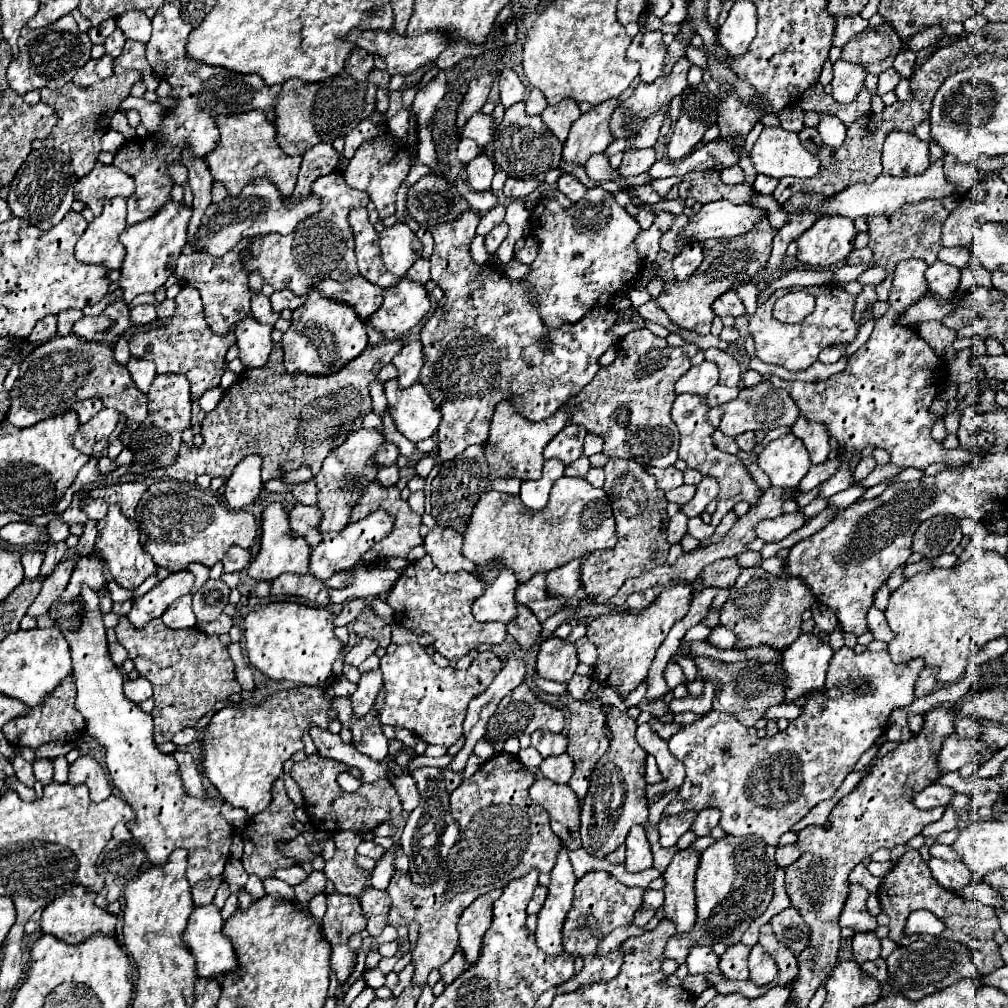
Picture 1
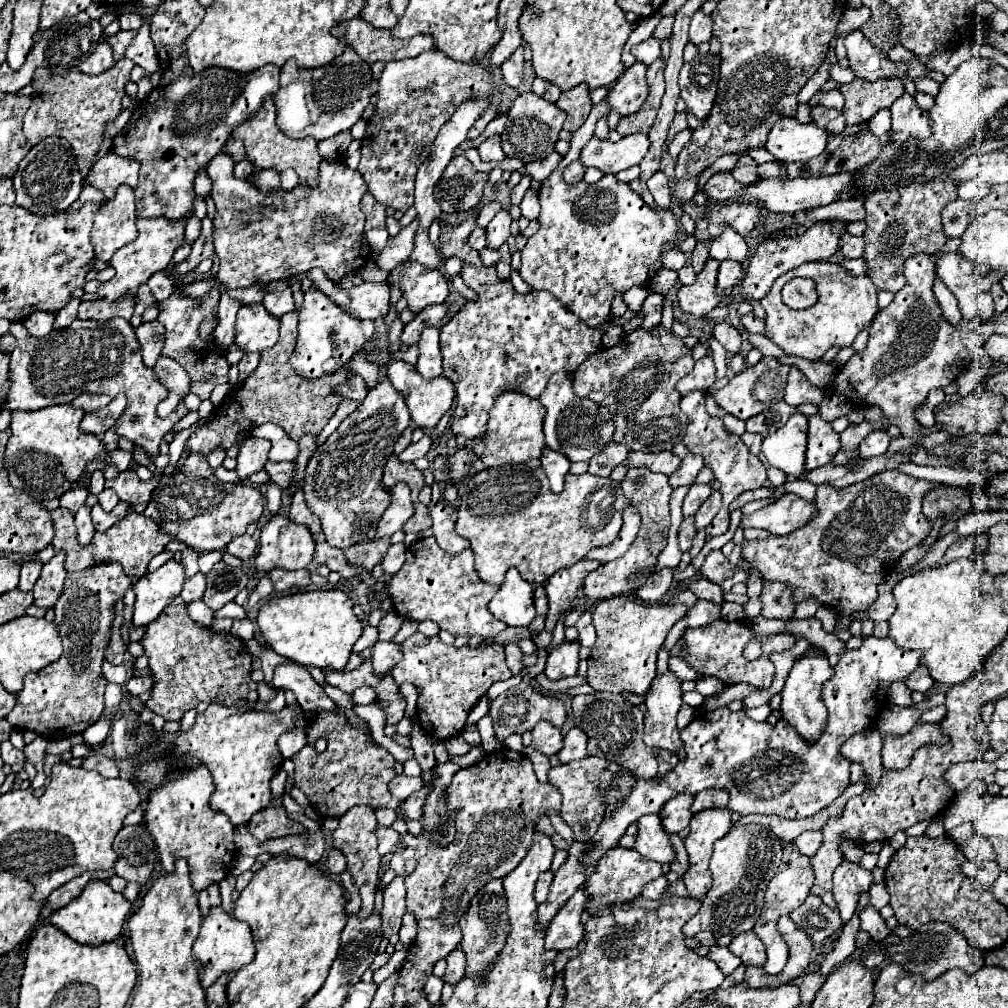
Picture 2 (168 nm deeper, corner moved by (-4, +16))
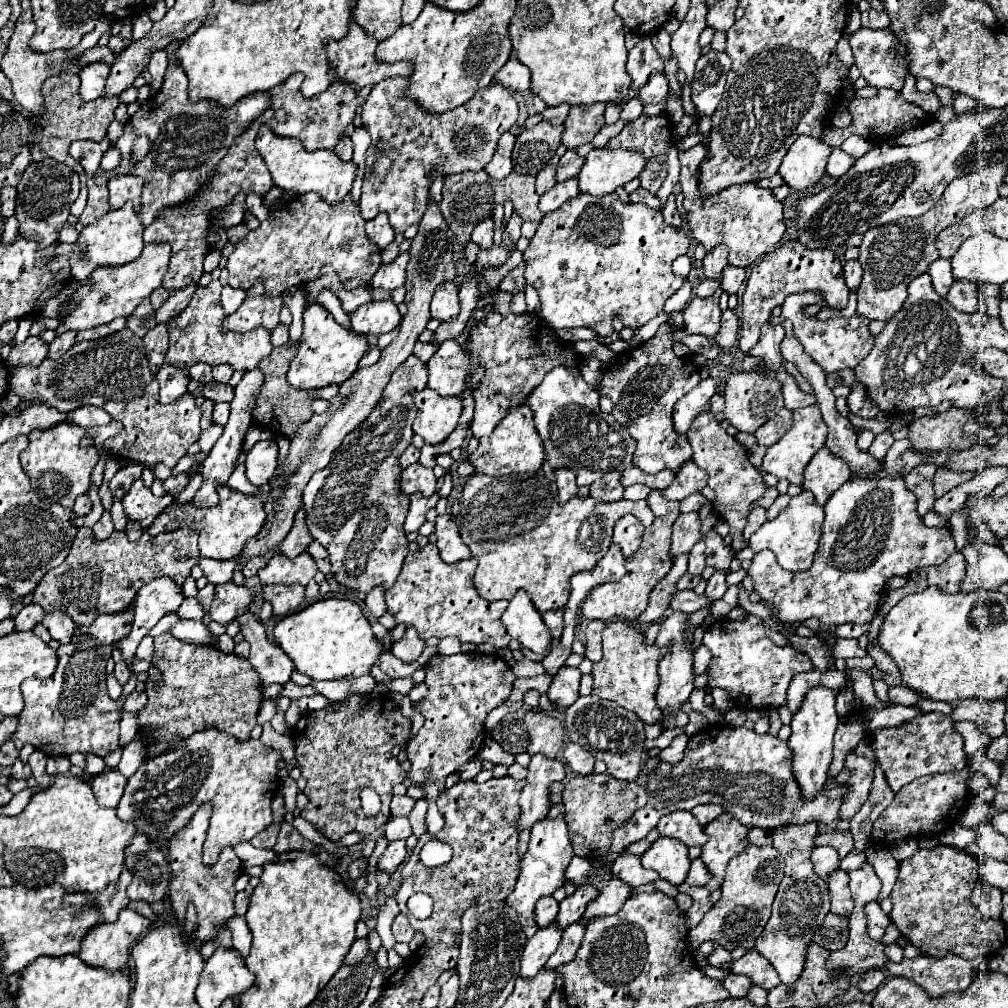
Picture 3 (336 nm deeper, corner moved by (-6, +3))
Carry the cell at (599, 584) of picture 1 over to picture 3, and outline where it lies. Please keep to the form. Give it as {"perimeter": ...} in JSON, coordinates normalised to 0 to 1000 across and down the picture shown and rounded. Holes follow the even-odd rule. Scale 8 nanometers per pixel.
{"perimeter":[[[648,487],[642,493],[642,497],[644,497],[644,503],[648,505],[648,509],[652,511],[652,515],[648,517],[648,521],[640,523],[638,539],[630,547],[630,551],[626,555],[620,555],[622,570],[616,576],[612,576],[612,578],[600,578],[600,580],[594,580],[594,582],[586,584],[586,588],[580,592],[580,596],[576,598],[576,610],[582,612],[584,616],[588,616],[588,614],[606,616],[608,612],[614,612],[616,616],[630,616],[634,612],[634,608],[638,608],[638,604],[642,602],[642,594],[644,594],[646,584],[666,564],[666,557],[664,557],[666,521],[668,521],[668,517],[674,511],[674,499],[660,495],[656,491],[656,487]]]}

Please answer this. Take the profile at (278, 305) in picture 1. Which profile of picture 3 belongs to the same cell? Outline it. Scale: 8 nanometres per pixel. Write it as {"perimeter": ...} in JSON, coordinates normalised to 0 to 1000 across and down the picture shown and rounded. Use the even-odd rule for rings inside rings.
{"perimeter":[[[372,299],[366,303],[358,303],[348,314],[348,322],[352,330],[362,332],[380,332],[390,328],[398,320],[396,307],[390,299]]]}

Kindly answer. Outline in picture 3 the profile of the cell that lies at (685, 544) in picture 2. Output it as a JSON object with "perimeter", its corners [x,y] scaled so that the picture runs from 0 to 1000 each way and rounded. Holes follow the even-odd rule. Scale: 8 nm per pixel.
{"perimeter":[[[691,537],[691,541],[684,549],[684,568],[695,570],[699,564],[699,539]]]}

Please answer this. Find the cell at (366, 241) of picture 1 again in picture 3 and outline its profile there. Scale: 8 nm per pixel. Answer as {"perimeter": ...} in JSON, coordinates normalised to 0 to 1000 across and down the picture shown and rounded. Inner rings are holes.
{"perimeter":[[[378,211],[376,215],[372,215],[370,219],[364,221],[364,235],[366,235],[370,241],[374,241],[378,247],[382,247],[386,241],[390,241],[392,229],[390,229],[390,225],[386,223],[384,211]]]}

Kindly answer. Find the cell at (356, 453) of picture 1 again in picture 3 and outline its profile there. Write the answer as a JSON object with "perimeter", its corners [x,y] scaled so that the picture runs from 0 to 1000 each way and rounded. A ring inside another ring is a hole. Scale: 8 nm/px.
{"perimeter":[[[408,352],[382,384],[370,410],[338,439],[324,465],[314,467],[301,489],[303,517],[309,533],[326,547],[328,568],[336,580],[366,588],[370,582],[392,580],[400,555],[404,553],[404,533],[400,519],[406,507],[406,491],[398,487],[396,453],[408,441],[410,416],[414,404],[410,388],[424,384],[424,362]]]}

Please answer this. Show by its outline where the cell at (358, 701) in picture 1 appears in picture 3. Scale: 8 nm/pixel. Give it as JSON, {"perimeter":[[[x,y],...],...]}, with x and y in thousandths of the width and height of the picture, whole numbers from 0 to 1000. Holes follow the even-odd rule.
{"perimeter":[[[406,622],[402,626],[402,630],[390,640],[390,650],[398,652],[402,658],[408,658],[418,650],[420,644],[422,644],[422,636],[416,634],[416,630],[410,622]]]}

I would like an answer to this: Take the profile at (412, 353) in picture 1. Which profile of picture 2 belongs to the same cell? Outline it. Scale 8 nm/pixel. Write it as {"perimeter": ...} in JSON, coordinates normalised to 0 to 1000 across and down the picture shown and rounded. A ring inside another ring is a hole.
{"perimeter":[[[432,323],[420,325],[414,343],[416,343],[416,357],[412,361],[412,367],[424,377],[436,373],[439,369],[438,367],[438,347],[436,347],[436,325]]]}

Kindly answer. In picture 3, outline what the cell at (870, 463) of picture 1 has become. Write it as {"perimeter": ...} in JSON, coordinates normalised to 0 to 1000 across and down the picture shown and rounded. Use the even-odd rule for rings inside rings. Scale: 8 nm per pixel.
{"perimeter":[[[876,428],[876,430],[868,432],[868,436],[866,436],[864,443],[862,443],[862,449],[864,449],[866,453],[870,453],[872,457],[876,457],[876,453],[878,453],[880,445],[886,441],[886,438],[888,438],[886,432],[884,432],[882,428]]]}

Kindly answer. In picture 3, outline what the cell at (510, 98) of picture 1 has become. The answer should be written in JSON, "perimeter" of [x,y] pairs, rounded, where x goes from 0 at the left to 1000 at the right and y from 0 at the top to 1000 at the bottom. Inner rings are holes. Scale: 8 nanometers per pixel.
{"perimeter":[[[505,59],[489,76],[491,82],[507,88],[509,92],[519,92],[525,88],[525,78],[527,72],[525,68],[521,68],[521,64],[517,64],[513,59]]]}

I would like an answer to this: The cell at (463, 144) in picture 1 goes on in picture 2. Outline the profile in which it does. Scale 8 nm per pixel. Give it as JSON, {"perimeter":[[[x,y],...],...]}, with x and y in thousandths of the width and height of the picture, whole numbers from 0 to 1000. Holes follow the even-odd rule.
{"perimeter":[[[424,50],[424,52],[416,54],[414,58],[406,58],[406,60],[384,62],[382,69],[376,77],[374,93],[376,93],[376,99],[372,103],[372,111],[366,117],[364,131],[358,139],[360,141],[358,161],[356,161],[354,169],[360,173],[360,177],[366,185],[366,190],[372,194],[374,200],[388,204],[390,208],[398,208],[398,210],[402,210],[410,202],[412,171],[414,171],[416,163],[422,159],[422,155],[426,155],[428,143],[430,143],[436,127],[443,121],[443,117],[451,111],[453,105],[461,99],[465,99],[466,95],[487,95],[487,105],[483,107],[483,111],[479,111],[479,115],[464,131],[463,138],[466,139],[477,134],[483,123],[493,115],[493,107],[495,107],[495,93],[489,85],[487,71],[483,71],[481,67],[477,67],[473,63],[455,63],[455,62],[443,58],[443,54],[439,54],[436,50]]]}

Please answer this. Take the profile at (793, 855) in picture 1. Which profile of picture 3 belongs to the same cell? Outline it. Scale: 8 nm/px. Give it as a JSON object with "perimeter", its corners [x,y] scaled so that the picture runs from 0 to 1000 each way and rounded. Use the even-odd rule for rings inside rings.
{"perimeter":[[[809,840],[805,854],[813,870],[820,870],[832,862],[832,846],[826,840]]]}

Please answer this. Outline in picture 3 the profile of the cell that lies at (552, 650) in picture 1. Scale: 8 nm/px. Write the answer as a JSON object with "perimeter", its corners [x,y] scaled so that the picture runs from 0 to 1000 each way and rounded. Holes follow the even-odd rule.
{"perimeter":[[[559,662],[557,668],[553,668],[553,672],[549,672],[549,678],[543,686],[545,695],[553,697],[555,703],[566,701],[574,691],[574,676],[576,676],[574,664]]]}

